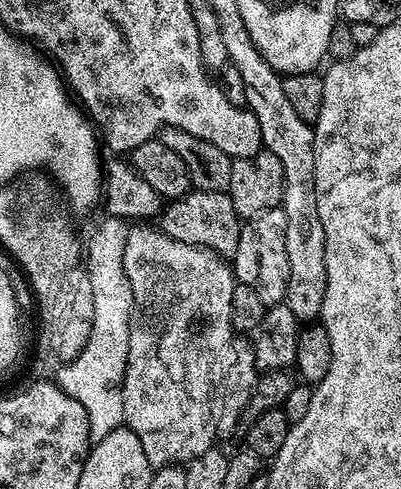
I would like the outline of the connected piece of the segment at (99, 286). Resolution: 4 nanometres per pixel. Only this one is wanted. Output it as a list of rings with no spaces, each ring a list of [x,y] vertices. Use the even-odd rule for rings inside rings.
[[[89,235],[85,240],[85,267],[93,285],[93,326],[83,349],[60,367],[63,369],[57,383],[61,390],[85,406],[91,440],[96,441],[124,423],[123,375],[129,354],[131,286],[127,283],[125,266],[119,268],[119,252],[107,252],[107,248],[99,252],[99,244]]]

